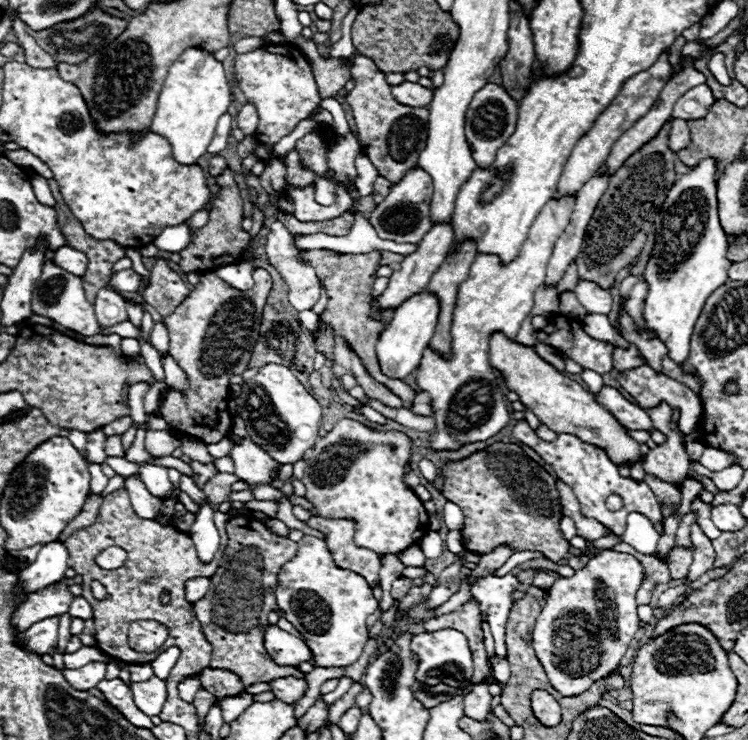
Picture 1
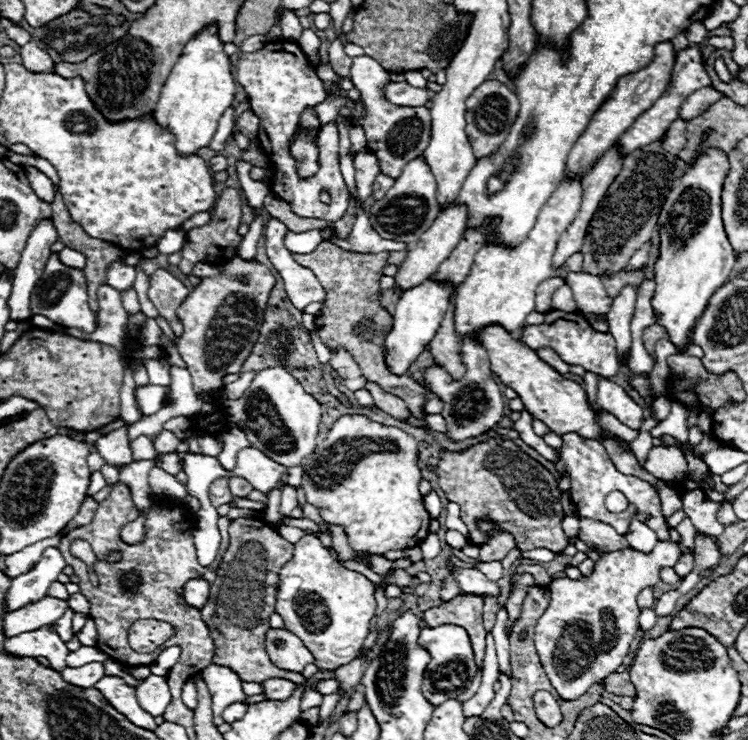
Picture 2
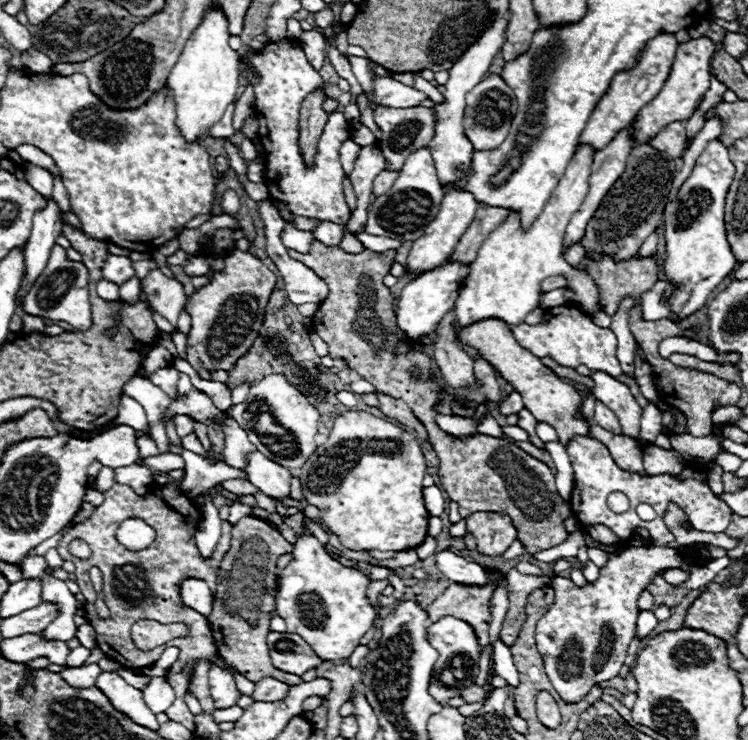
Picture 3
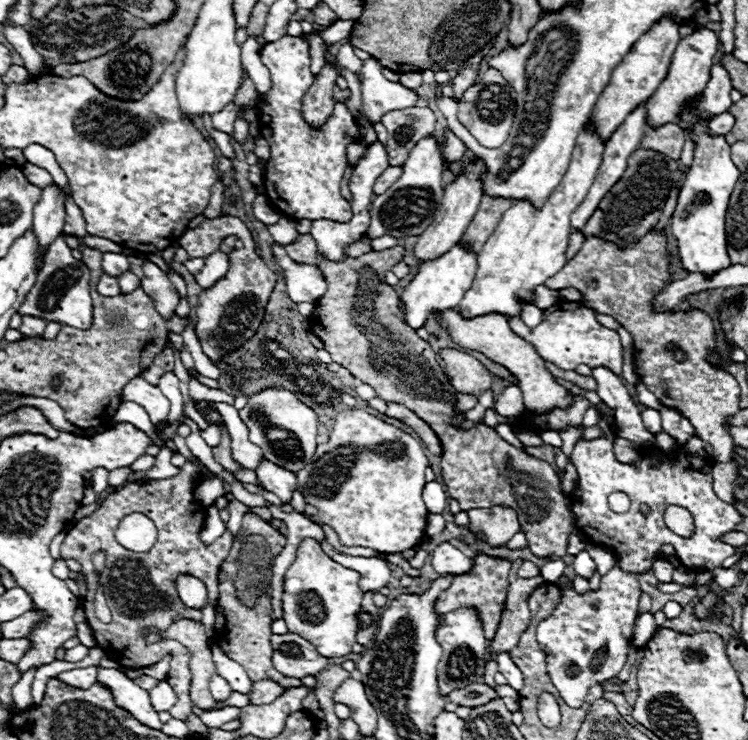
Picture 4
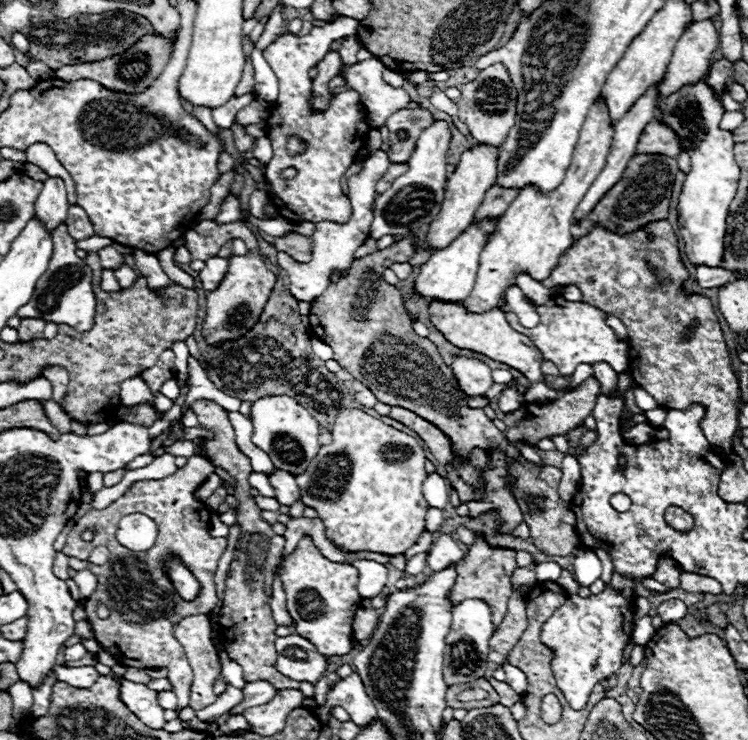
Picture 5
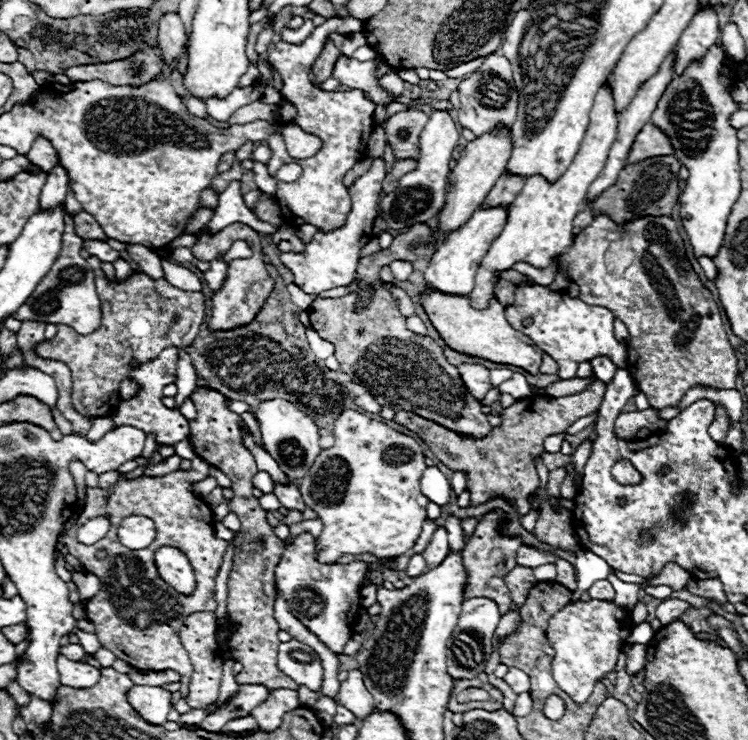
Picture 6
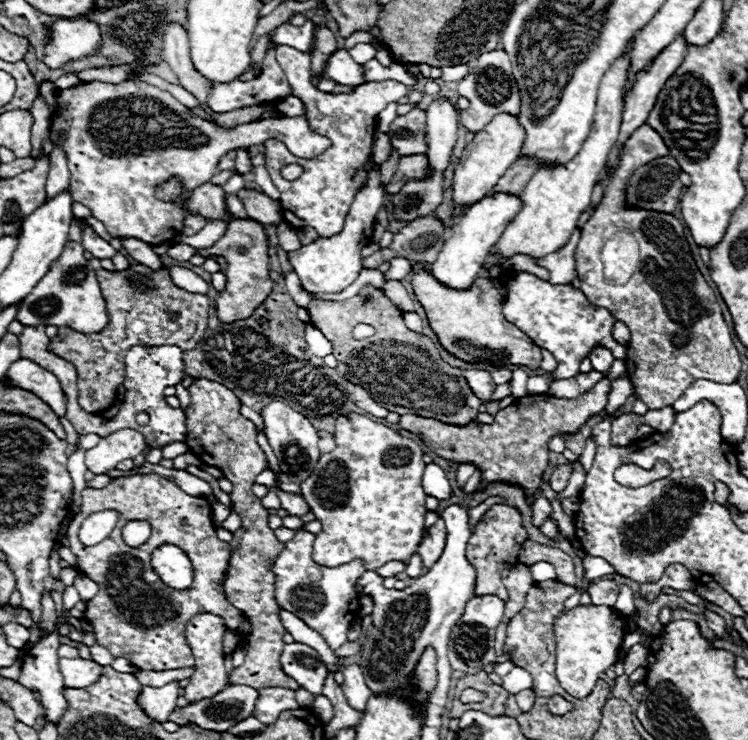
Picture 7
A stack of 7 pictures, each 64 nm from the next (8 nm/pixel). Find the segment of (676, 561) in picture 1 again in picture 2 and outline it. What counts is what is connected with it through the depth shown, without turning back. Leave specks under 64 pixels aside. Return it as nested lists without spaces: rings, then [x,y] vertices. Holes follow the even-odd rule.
[[[682,554],[680,558],[678,558],[680,562],[676,562],[672,568],[674,568],[674,572],[678,574],[678,576],[686,576],[686,574],[690,574],[690,570],[692,570],[692,566],[694,566],[694,558],[692,558],[692,554]]]

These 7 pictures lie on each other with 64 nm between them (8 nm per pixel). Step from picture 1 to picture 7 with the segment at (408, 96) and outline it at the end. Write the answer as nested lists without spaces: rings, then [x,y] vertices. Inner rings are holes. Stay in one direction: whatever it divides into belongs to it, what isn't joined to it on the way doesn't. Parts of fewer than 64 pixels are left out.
[[[336,50],[326,66],[326,76],[344,86],[360,86],[364,80],[364,66],[354,62],[346,50]]]

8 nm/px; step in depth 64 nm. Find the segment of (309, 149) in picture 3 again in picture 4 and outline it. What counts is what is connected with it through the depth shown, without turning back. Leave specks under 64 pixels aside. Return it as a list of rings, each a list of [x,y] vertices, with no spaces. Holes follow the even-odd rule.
[[[326,64],[322,72],[316,76],[314,86],[302,98],[302,116],[306,124],[312,126],[312,130],[318,130],[318,126],[322,126],[322,122],[326,122],[326,118],[332,114],[332,108],[334,108],[332,88],[338,76],[340,76],[338,70],[336,68],[332,70]]]

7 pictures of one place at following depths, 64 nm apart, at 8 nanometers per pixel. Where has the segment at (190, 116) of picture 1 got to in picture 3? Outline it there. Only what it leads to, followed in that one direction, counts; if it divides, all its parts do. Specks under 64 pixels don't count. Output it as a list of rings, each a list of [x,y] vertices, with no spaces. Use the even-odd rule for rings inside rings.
[[[220,10],[206,14],[202,24],[188,38],[178,62],[168,74],[168,90],[176,106],[176,126],[186,142],[202,142],[210,128],[220,120],[228,104],[234,104],[240,82],[238,54],[228,46],[228,20]]]

